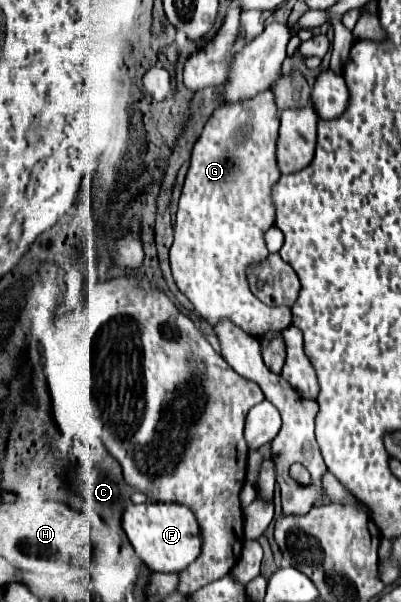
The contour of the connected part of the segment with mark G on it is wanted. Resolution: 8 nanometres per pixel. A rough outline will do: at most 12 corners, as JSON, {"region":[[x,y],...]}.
{"region":[[271,91],[213,111],[175,215],[173,279],[211,325],[283,331],[269,255]]}

